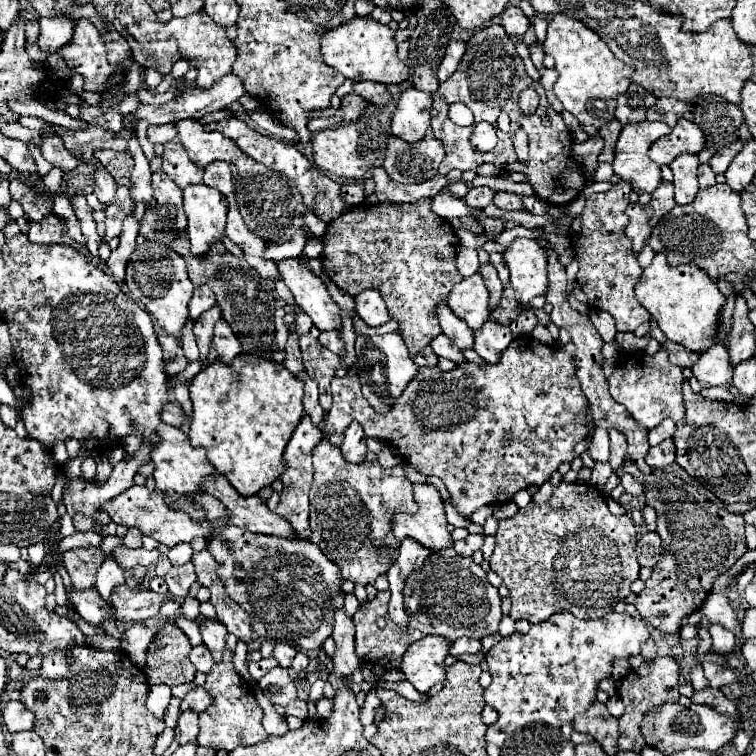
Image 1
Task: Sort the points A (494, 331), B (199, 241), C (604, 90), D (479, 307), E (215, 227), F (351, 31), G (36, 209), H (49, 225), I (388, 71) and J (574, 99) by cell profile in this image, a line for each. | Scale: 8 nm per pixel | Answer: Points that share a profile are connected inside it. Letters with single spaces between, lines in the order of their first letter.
A
B E
C J
D
F I
G
H

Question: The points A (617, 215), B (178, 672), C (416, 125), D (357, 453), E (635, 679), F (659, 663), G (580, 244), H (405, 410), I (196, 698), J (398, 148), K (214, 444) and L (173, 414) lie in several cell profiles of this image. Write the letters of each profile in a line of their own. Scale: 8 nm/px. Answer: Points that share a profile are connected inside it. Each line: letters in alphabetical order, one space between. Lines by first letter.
A G
B
C
D
E F
H
I
J
K
L

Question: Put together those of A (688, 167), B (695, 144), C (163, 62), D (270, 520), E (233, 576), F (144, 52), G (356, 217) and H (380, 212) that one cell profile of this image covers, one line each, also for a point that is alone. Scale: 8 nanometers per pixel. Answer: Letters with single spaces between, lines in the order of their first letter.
A
B
C F
D
E
G H

